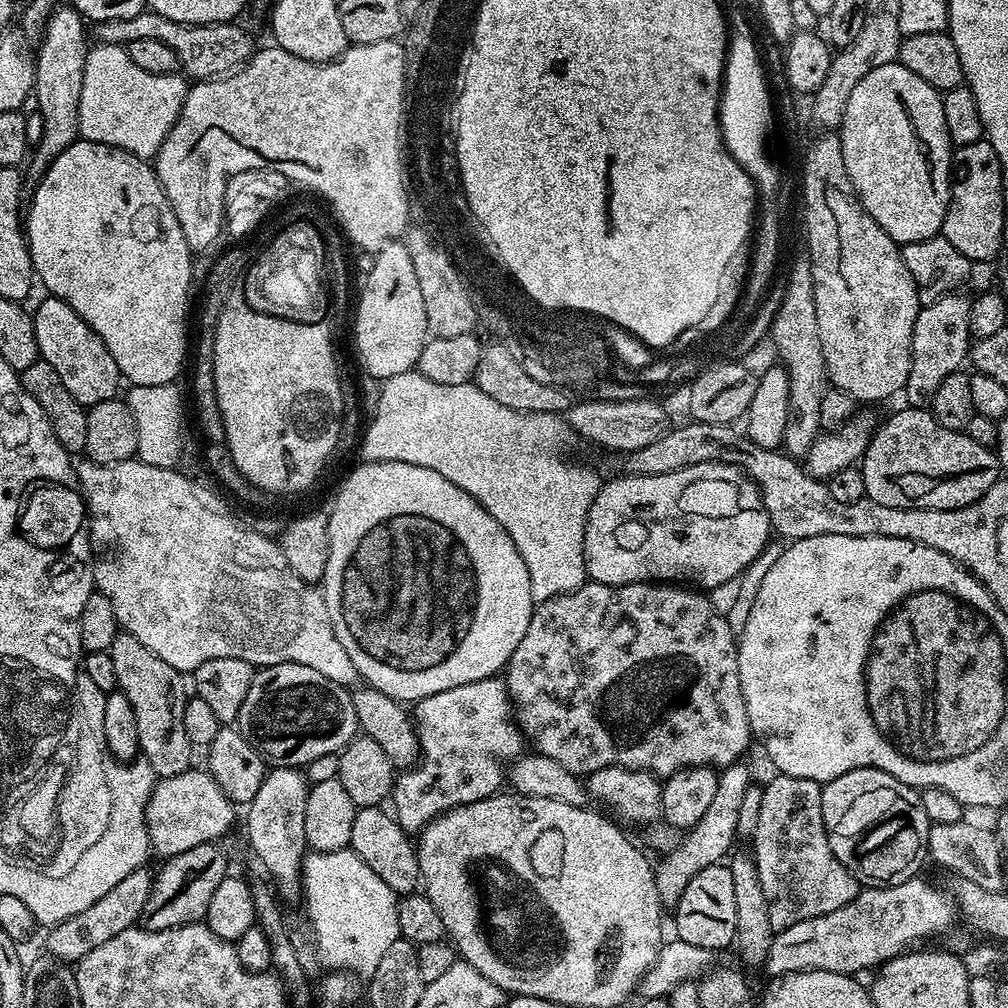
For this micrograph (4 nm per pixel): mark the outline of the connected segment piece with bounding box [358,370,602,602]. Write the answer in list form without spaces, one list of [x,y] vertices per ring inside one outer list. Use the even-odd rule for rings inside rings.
[[[418,370],[398,374],[394,378],[383,381],[379,388],[380,397],[376,400],[376,413],[373,414],[369,424],[367,421],[362,432],[362,439],[358,444],[358,452],[364,455],[361,457],[365,461],[410,462],[410,466],[426,466],[426,470],[438,470],[438,474],[442,474],[442,478],[446,478],[449,482],[454,482],[454,486],[466,490],[466,494],[473,496],[499,522],[502,530],[506,530],[506,534],[510,534],[514,546],[518,546],[518,554],[522,554],[522,562],[526,562],[526,570],[530,570],[530,590],[533,601],[549,600],[558,594],[572,592],[575,588],[580,588],[585,584],[588,571],[584,565],[584,526],[588,519],[590,506],[600,489],[602,476],[599,476],[592,468],[583,468],[580,464],[567,464],[562,457],[548,452],[548,444],[560,444],[567,436],[570,436],[570,429],[563,415],[554,412],[510,410],[510,406],[502,406],[498,402],[494,402],[494,398],[490,398],[490,394],[482,394],[482,390],[478,390],[475,383],[442,386],[442,382],[430,382],[430,378],[426,378]]]

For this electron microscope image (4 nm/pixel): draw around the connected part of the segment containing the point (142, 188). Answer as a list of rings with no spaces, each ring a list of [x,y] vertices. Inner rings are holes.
[[[86,139],[75,140],[70,146],[66,146],[66,150],[62,150],[62,154],[58,154],[58,158],[54,158],[54,162],[50,162],[50,166],[44,171],[43,176],[35,181],[36,189],[32,192],[32,205],[26,208],[26,239],[28,241],[28,252],[32,256],[32,270],[37,281],[44,283],[44,292],[57,296],[62,302],[66,302],[66,306],[70,306],[70,310],[74,310],[83,320],[88,323],[90,330],[94,330],[94,334],[98,334],[98,338],[102,338],[102,342],[106,342],[106,350],[110,350],[110,354],[114,354],[114,362],[118,362],[118,370],[121,377],[129,385],[137,384],[138,386],[162,386],[163,384],[171,384],[177,378],[176,375],[184,368],[184,355],[189,355],[190,340],[188,344],[188,291],[192,288],[192,259],[194,253],[188,247],[186,238],[182,234],[182,226],[178,226],[178,218],[174,214],[174,210],[170,206],[170,202],[166,198],[166,194],[162,190],[162,186],[156,177],[155,167],[149,161],[138,158],[134,154],[130,154],[126,150],[122,150],[118,146],[106,146],[102,142],[90,142]]]

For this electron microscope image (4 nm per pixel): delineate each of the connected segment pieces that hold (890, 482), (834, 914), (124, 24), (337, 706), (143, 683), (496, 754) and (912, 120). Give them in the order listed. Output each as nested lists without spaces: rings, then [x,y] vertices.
[[[904,406],[901,412],[896,412],[888,421],[881,423],[872,434],[872,440],[864,451],[858,467],[866,482],[864,491],[867,499],[882,502],[882,506],[898,506],[899,508],[933,508],[934,510],[954,510],[962,506],[970,506],[994,482],[1000,479],[1002,469],[995,451],[986,446],[978,446],[974,438],[962,432],[946,430],[932,416],[928,408],[913,408]]]
[[[901,879],[887,886],[864,886],[859,894],[846,906],[830,910],[830,914],[818,918],[806,918],[806,922],[794,922],[786,930],[775,933],[772,937],[770,954],[762,965],[769,977],[790,974],[791,972],[837,972],[843,976],[852,976],[864,972],[867,968],[879,969],[880,965],[900,955],[915,940],[924,940],[927,936],[947,933],[958,920],[956,901],[948,896],[936,884],[928,880]]]
[[[145,10],[134,14],[134,18],[114,18],[113,20],[97,23],[95,25],[97,36],[95,39],[101,44],[127,46],[130,42],[138,42],[138,38],[154,38],[158,42],[165,44],[165,46],[170,46],[170,50],[174,50],[185,77],[199,82],[202,80],[215,80],[221,76],[229,75],[252,59],[254,55],[252,36],[246,29],[239,28],[238,25],[239,23],[236,22],[227,24],[183,24],[182,22],[174,22],[170,18],[162,18],[162,14],[157,12]]]
[[[294,662],[270,664],[257,671],[250,682],[250,690],[246,690],[246,699],[236,716],[235,727],[269,765],[278,768],[303,769],[314,762],[314,758],[322,758],[322,754],[339,753],[358,734],[351,691],[343,684],[330,682],[330,678],[318,674],[318,670]]]
[[[123,630],[117,631],[110,651],[116,687],[119,692],[126,694],[138,722],[139,755],[154,770],[157,778],[187,772],[193,763],[194,745],[186,738],[185,677],[177,668],[170,666],[170,662],[162,662],[154,650],[146,650],[138,638]]]
[[[487,676],[484,680],[478,682],[470,682],[462,686],[454,686],[450,690],[442,690],[438,694],[430,694],[426,698],[415,701],[414,708],[414,727],[417,736],[417,741],[420,744],[420,753],[418,763],[409,767],[407,770],[401,771],[395,777],[390,793],[390,808],[394,813],[396,821],[404,827],[404,831],[409,834],[419,834],[424,831],[424,827],[435,820],[438,816],[443,816],[444,813],[449,812],[451,808],[457,808],[463,804],[470,802],[478,802],[487,796],[497,795],[501,791],[500,787],[505,787],[506,784],[506,765],[521,755],[522,748],[520,748],[520,740],[522,741],[522,733],[520,725],[514,719],[514,705],[511,698],[508,696],[508,686],[504,683],[503,679],[496,676]]]
[[[898,62],[870,70],[870,74],[854,86],[846,102],[838,135],[842,162],[846,162],[846,174],[850,174],[860,205],[894,243],[903,246],[941,235],[948,209],[954,145],[946,134],[941,93],[930,86],[930,82],[922,82],[914,70],[906,70],[906,66]]]

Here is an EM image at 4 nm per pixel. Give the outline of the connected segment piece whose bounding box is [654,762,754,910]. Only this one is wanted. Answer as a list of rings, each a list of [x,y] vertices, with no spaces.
[[[744,762],[730,764],[723,769],[718,775],[718,791],[714,794],[706,814],[702,814],[702,818],[694,827],[687,829],[685,836],[688,837],[685,840],[683,837],[676,847],[659,857],[660,864],[658,860],[654,871],[660,902],[665,909],[675,909],[690,878],[694,878],[694,874],[698,874],[706,866],[721,863],[733,851],[732,842],[736,842],[738,838],[736,831],[738,830],[738,814],[742,810],[742,797],[753,780],[751,770],[744,765]]]

